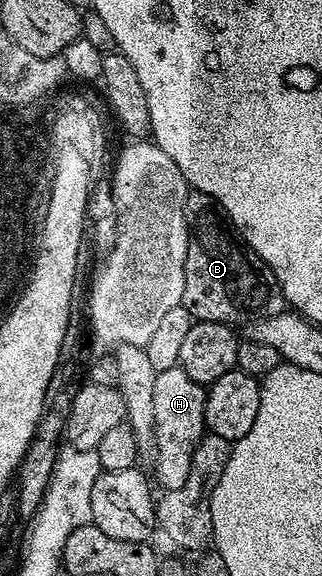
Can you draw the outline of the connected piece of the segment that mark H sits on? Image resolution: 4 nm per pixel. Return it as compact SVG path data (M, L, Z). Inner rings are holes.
M180 366L157 372L155 385L153 386L153 400L155 402L155 457L152 462L152 468L154 468L155 475L153 475L153 478L156 480L156 483L156 478L158 478L158 483L162 486L161 490L163 492L180 489L180 485L184 485L184 481L188 481L188 473L192 465L192 453L206 431L206 418L204 417L206 392L207 388L203 384L192 381L192 377L188 377L188 373L184 373L184 369Z

